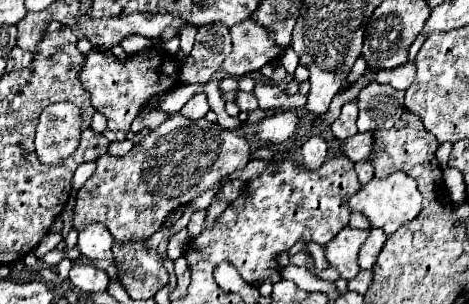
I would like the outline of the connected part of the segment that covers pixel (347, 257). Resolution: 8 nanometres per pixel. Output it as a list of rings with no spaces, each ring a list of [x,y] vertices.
[[[343,228],[329,244],[325,244],[325,260],[329,268],[335,268],[341,278],[351,280],[359,272],[357,252],[363,246],[369,230]]]

